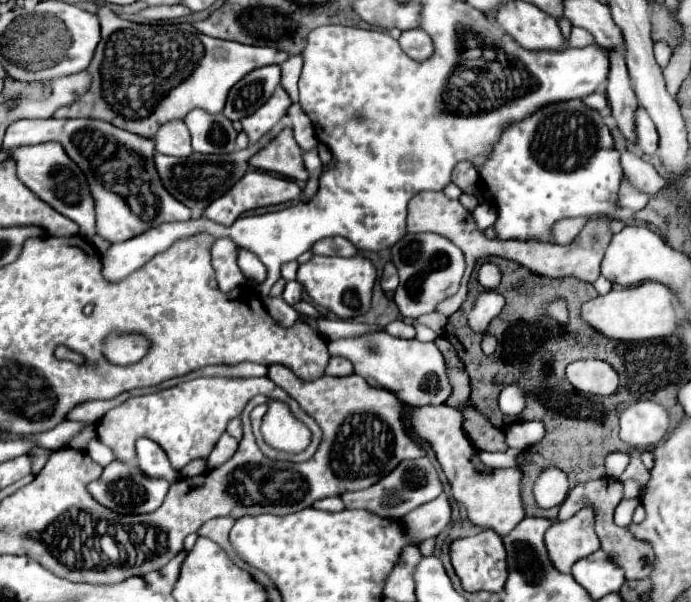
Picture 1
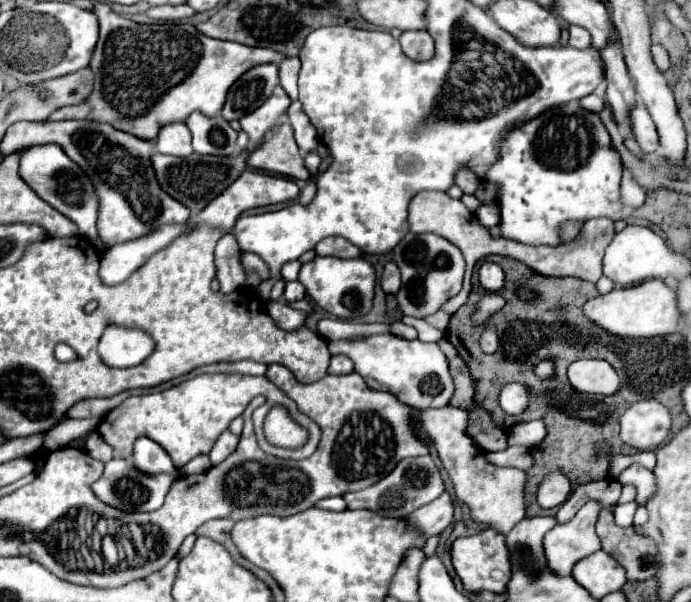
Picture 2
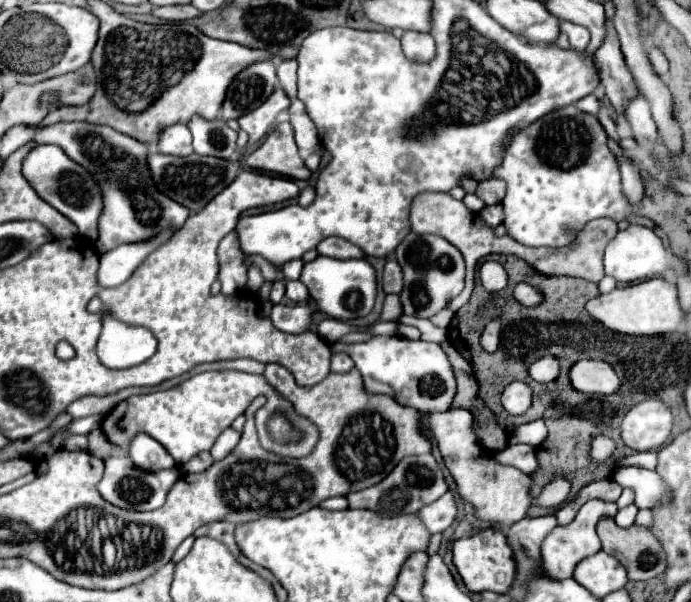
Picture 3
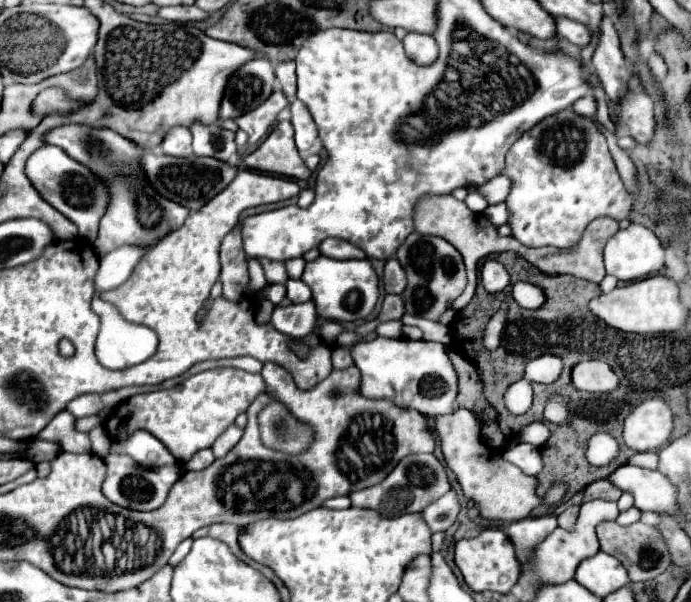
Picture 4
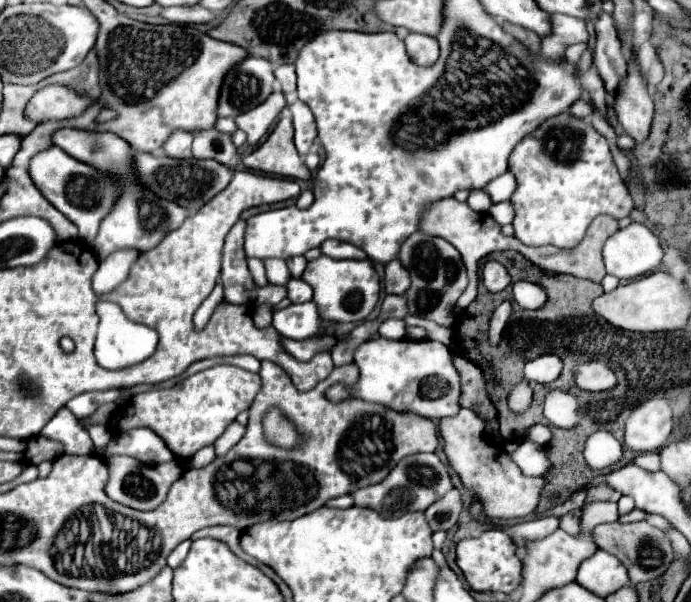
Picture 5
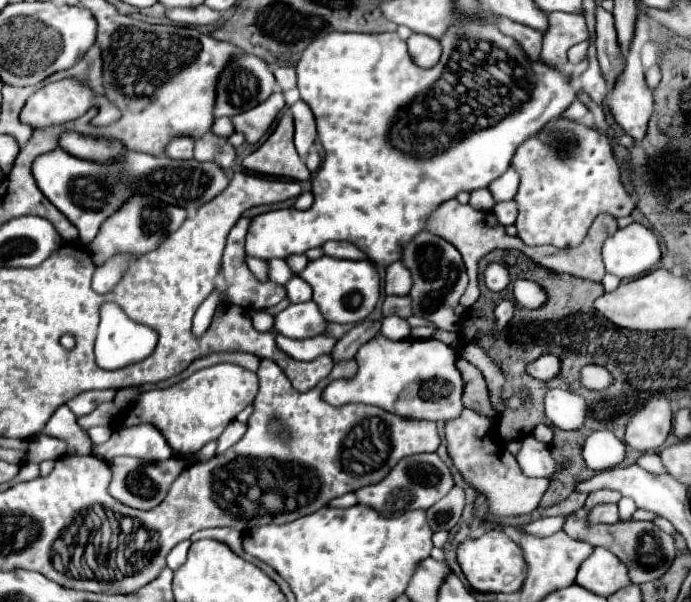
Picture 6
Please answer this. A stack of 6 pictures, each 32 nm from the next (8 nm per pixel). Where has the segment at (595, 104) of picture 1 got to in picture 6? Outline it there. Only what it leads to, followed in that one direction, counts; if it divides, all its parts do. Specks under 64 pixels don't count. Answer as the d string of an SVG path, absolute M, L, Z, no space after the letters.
M572 102L564 112L562 112L562 116L566 118L566 120L580 120L580 118L584 118L588 114L588 108L584 106L584 104L580 104L580 102Z

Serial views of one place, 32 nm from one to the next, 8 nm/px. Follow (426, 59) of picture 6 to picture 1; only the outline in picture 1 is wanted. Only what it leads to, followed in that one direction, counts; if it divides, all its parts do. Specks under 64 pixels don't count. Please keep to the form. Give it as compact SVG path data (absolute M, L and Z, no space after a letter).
M420 28L402 32L402 36L400 36L400 46L402 46L402 50L404 50L412 60L426 60L426 58L430 58L432 52L434 52L434 46L432 46L430 36L428 36L424 30L420 30Z

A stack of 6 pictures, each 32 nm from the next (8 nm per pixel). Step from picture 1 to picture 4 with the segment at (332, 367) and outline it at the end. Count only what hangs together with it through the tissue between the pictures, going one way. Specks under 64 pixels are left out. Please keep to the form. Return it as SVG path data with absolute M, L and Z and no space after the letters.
M334 346L332 348L332 364L336 370L352 366L352 356L350 356L350 346Z

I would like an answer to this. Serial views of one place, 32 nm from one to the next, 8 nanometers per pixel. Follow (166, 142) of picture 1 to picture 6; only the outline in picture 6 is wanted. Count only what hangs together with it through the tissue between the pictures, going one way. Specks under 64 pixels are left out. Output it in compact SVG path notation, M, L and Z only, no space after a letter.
M178 136L166 146L166 154L176 160L194 158L194 140L188 136Z

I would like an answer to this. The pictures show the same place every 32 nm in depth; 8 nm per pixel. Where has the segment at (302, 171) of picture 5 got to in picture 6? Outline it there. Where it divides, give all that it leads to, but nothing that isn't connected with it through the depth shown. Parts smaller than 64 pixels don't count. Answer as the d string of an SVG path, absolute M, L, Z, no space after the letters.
M288 114L278 120L270 138L256 152L246 156L242 164L248 172L264 176L310 180L310 170L294 148L294 122Z

